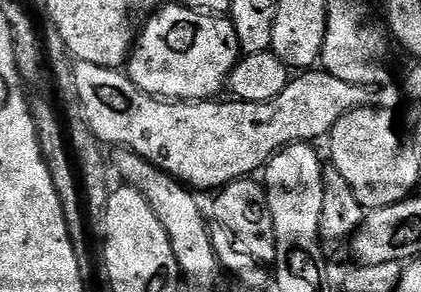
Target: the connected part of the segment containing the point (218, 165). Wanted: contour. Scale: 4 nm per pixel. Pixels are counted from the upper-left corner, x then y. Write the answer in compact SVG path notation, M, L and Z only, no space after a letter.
M81 61L75 62L74 76L82 115L99 143L136 153L199 192L209 187L221 189L237 179L253 176L253 171L261 172L272 155L291 143L313 144L321 135L329 136L336 121L352 109L382 107L397 112L402 103L402 95L394 85L356 85L340 81L340 77L332 77L324 69L295 74L284 93L267 103L167 101L141 91L121 70Z

